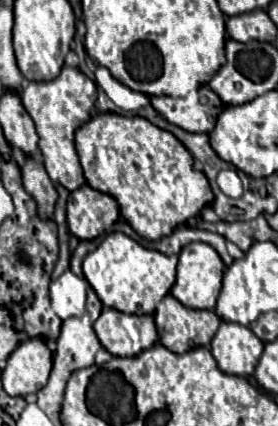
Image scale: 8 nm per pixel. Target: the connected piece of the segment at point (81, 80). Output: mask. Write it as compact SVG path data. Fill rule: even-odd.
M63 67L61 73L51 81L29 81L21 89L21 101L27 113L31 115L39 135L39 151L43 155L47 175L51 177L51 181L61 183L69 191L85 185L73 137L75 129L93 117L91 113L95 111L95 99L97 99L95 83L73 67Z

